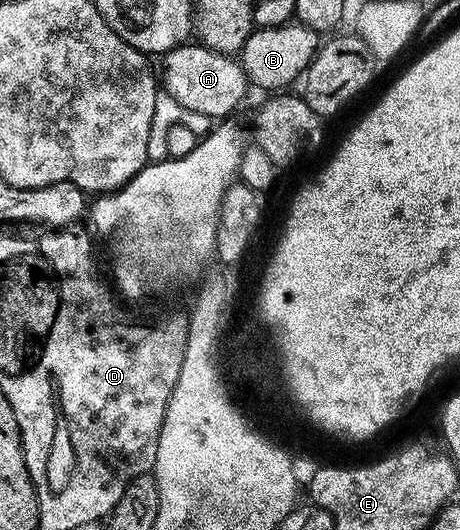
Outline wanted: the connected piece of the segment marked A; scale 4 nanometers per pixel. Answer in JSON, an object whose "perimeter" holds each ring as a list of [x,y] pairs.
{"perimeter":[[[189,41],[183,45],[177,45],[174,49],[170,49],[162,57],[164,63],[164,79],[162,75],[162,87],[170,97],[188,110],[194,113],[208,114],[212,120],[220,121],[235,109],[239,103],[245,102],[245,92],[249,90],[250,84],[244,77],[244,71],[240,68],[239,62],[231,55],[223,55],[220,52],[211,51],[196,41]]]}

